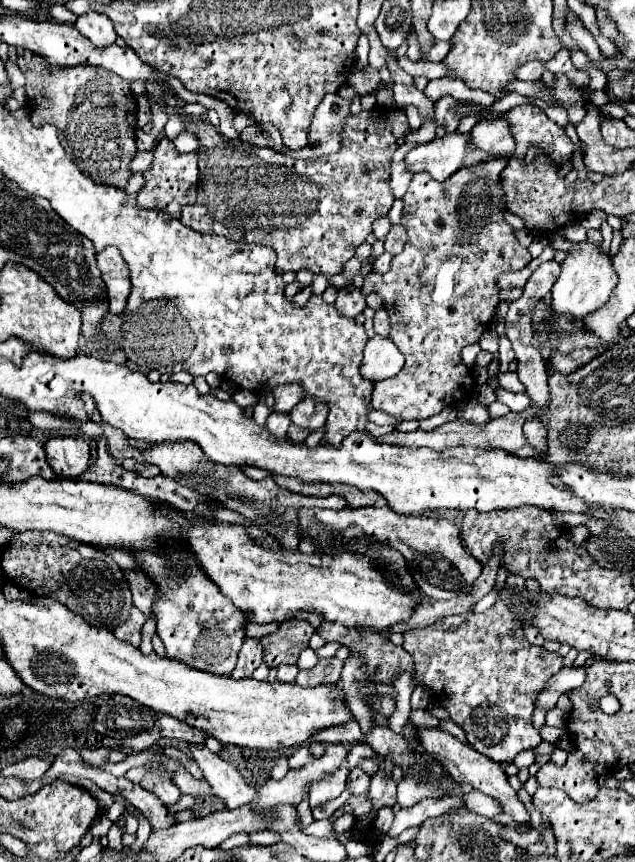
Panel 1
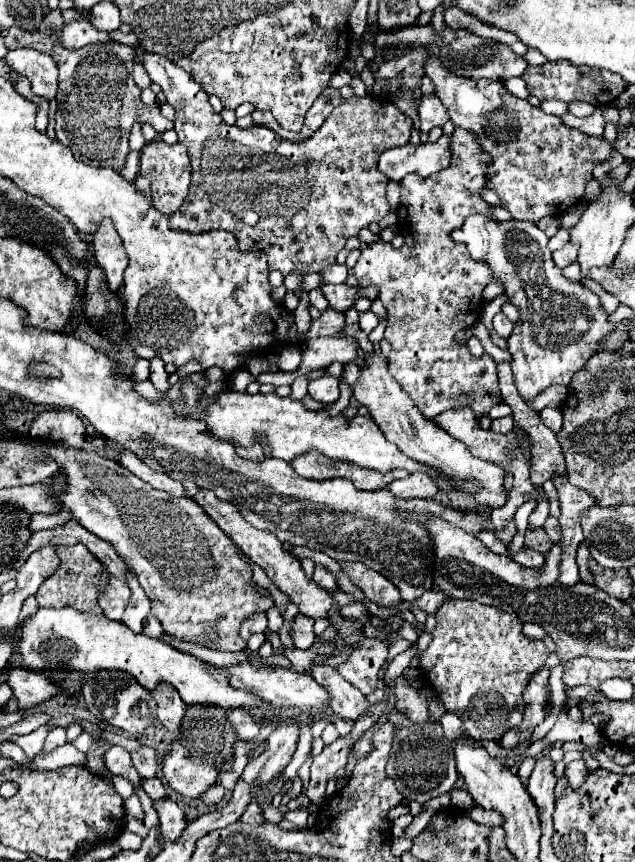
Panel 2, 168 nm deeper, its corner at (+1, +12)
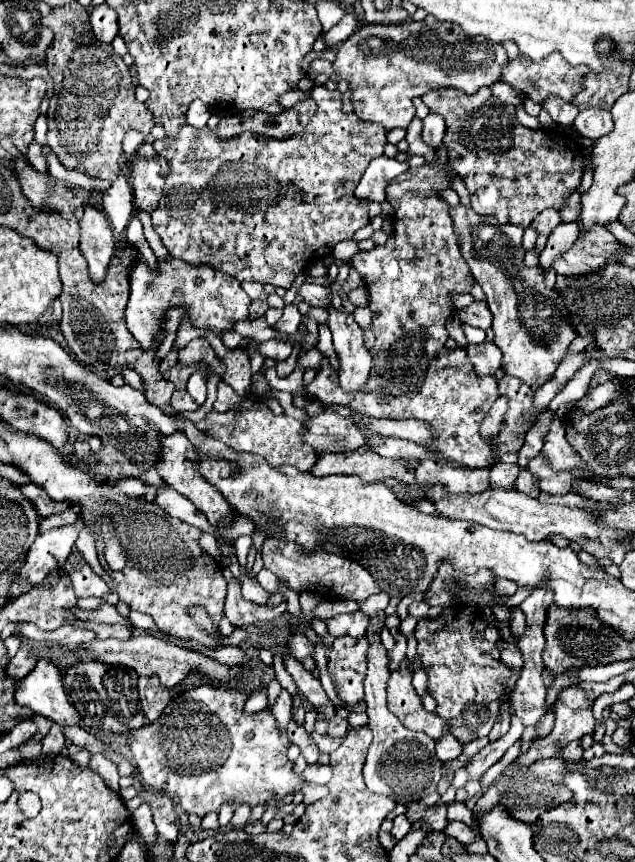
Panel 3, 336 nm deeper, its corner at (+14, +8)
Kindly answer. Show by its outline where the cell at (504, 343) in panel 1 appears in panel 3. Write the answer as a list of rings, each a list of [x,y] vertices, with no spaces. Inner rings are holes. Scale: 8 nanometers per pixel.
[[[473,302],[471,306],[459,310],[459,318],[461,318],[461,322],[475,326],[475,328],[481,328],[481,330],[491,328],[491,312],[485,302]]]

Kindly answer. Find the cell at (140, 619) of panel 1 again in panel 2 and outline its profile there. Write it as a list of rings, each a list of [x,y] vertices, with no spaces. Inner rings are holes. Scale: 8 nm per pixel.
[[[108,576],[106,584],[98,592],[98,602],[100,608],[104,610],[104,616],[110,620],[120,620],[124,614],[124,608],[130,600],[130,588],[122,578]]]

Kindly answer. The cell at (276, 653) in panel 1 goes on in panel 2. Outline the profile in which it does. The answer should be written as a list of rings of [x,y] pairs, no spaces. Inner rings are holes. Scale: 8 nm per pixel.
[[[298,614],[296,620],[294,620],[294,626],[292,626],[292,640],[294,640],[294,646],[300,648],[300,650],[308,650],[312,644],[314,644],[314,620],[310,620],[308,616],[302,616]]]

